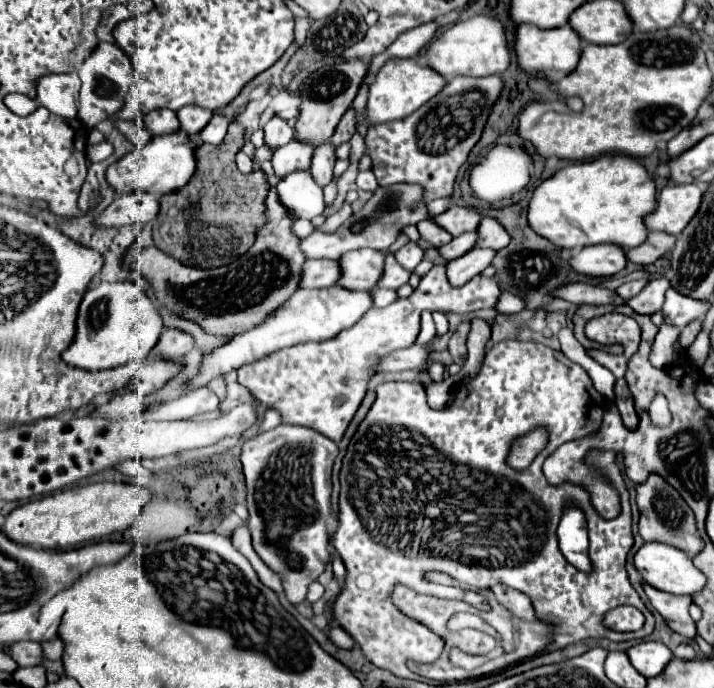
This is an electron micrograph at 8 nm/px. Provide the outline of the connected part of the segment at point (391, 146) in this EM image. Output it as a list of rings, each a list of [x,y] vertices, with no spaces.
[[[455,76],[437,96],[425,102],[411,116],[371,126],[365,136],[365,144],[373,162],[371,170],[379,186],[387,188],[391,184],[419,184],[423,188],[425,204],[449,196],[453,192],[457,172],[479,140],[501,88],[503,84],[499,76]]]

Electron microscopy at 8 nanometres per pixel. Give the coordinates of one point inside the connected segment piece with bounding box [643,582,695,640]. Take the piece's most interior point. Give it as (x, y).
(675, 609)

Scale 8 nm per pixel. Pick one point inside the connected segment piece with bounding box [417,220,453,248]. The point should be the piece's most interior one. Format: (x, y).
(433, 234)

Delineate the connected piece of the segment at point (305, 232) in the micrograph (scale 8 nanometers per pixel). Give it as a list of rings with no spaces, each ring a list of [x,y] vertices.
[[[299,219],[293,225],[293,232],[302,239],[314,232],[314,226],[310,220]]]

